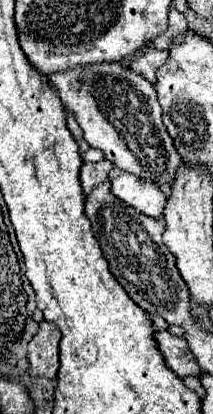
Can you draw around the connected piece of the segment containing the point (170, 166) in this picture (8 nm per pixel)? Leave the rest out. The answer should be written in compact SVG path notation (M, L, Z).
M100 62L100 64L92 64L88 68L78 66L78 68L70 68L64 72L54 72L48 76L50 84L56 88L62 104L66 106L66 112L74 114L78 126L84 132L84 140L92 146L92 148L100 148L106 158L116 164L120 170L132 172L140 178L152 180L154 184L172 184L176 168L180 166L182 158L176 152L170 134L166 132L166 126L162 124L162 108L158 106L156 100L156 90L154 84L148 82L144 76L136 74L132 68L122 66L120 62Z

